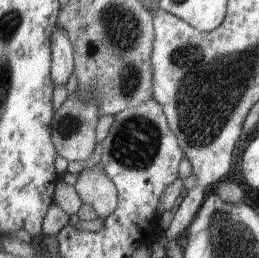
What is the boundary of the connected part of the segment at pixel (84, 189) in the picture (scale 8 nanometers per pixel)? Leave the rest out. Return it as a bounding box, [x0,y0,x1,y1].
[74,164,118,220]

